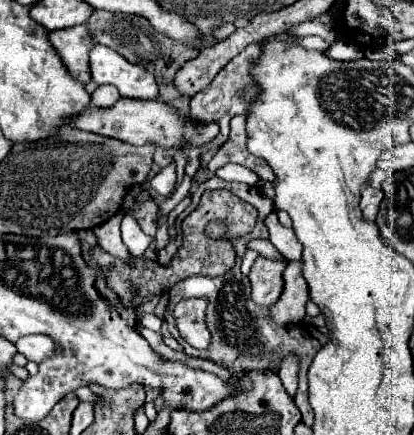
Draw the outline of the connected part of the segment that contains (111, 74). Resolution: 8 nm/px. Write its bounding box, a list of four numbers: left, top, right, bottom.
[89,43,157,99]

